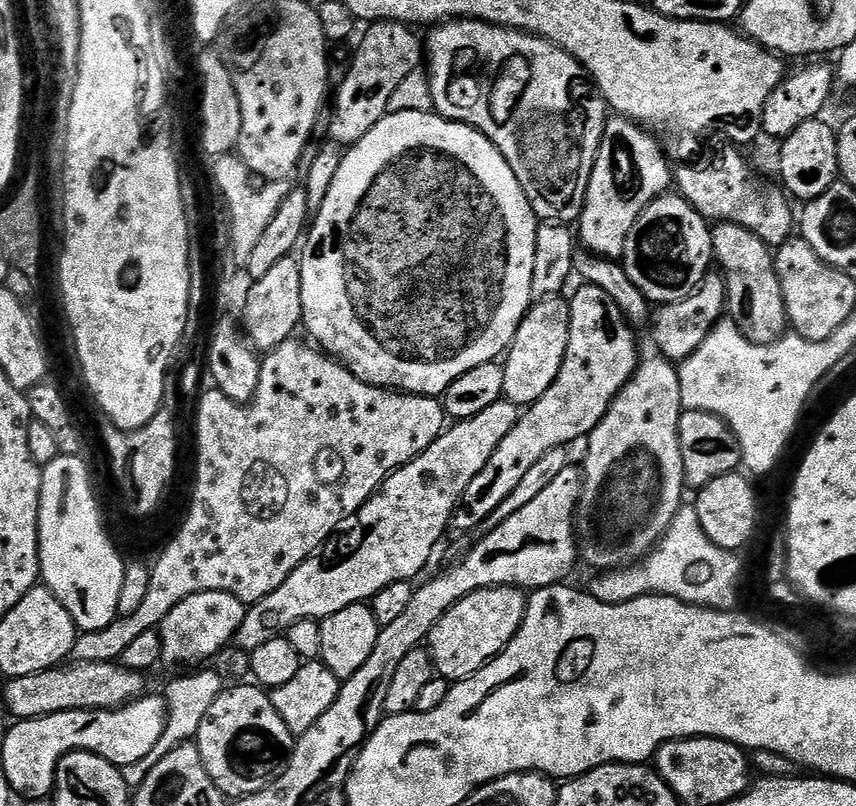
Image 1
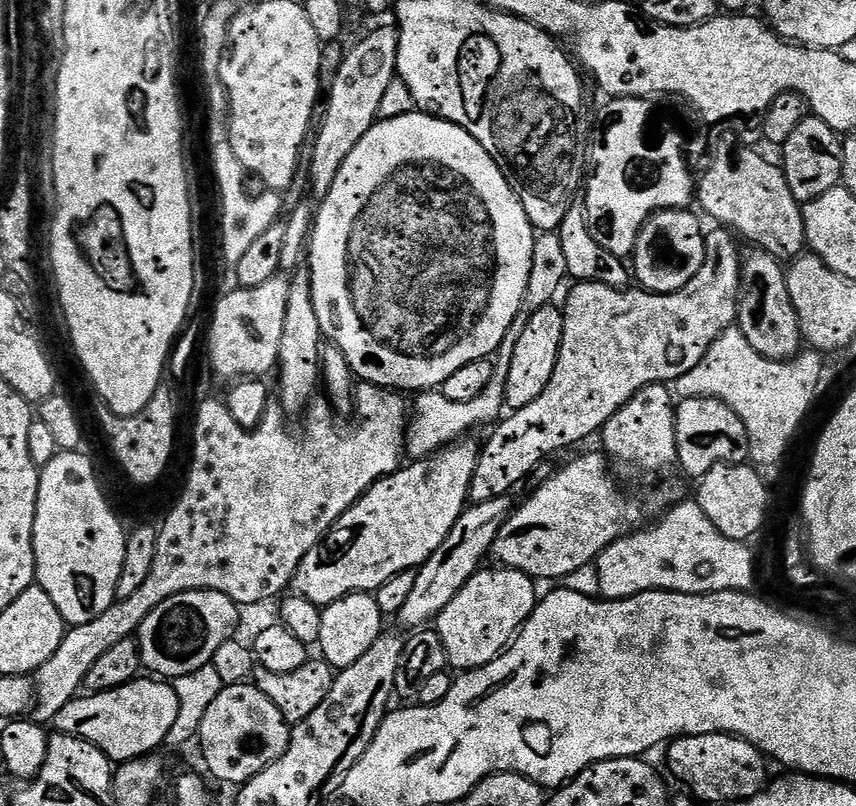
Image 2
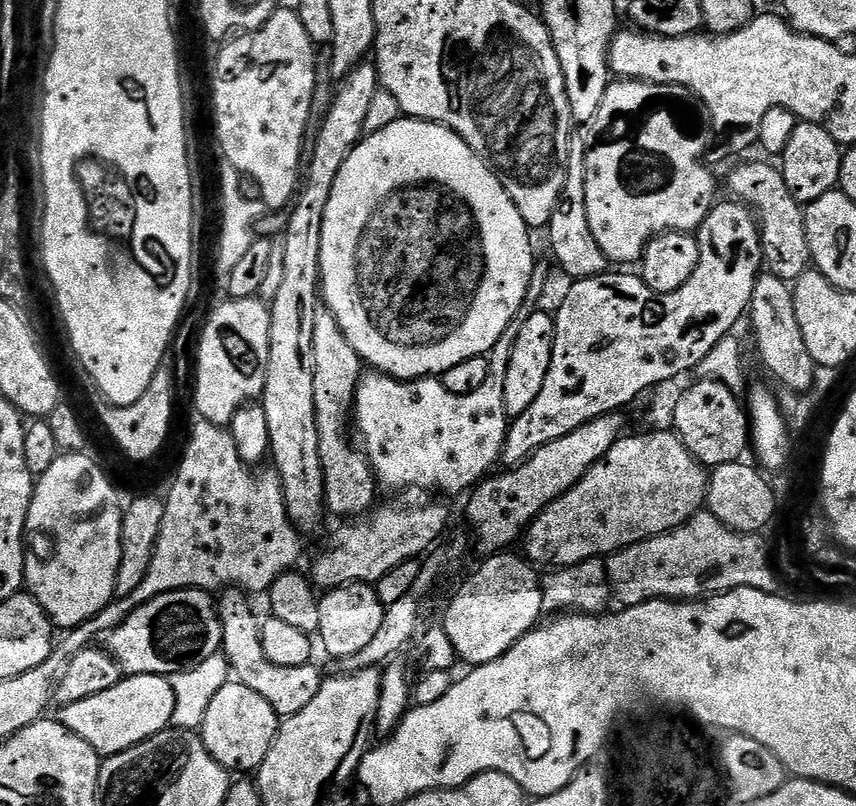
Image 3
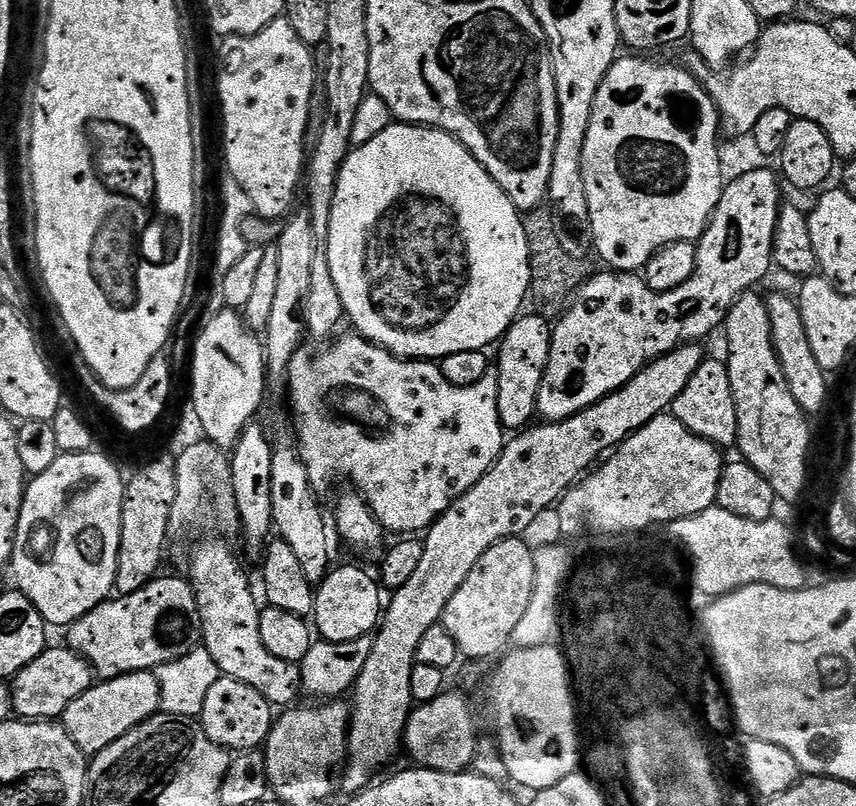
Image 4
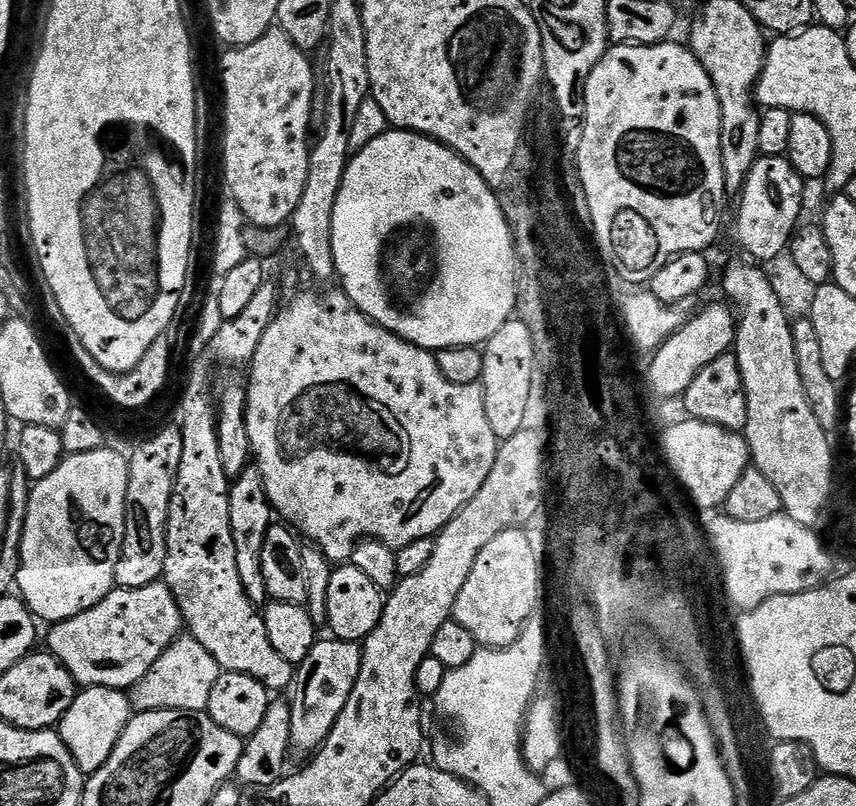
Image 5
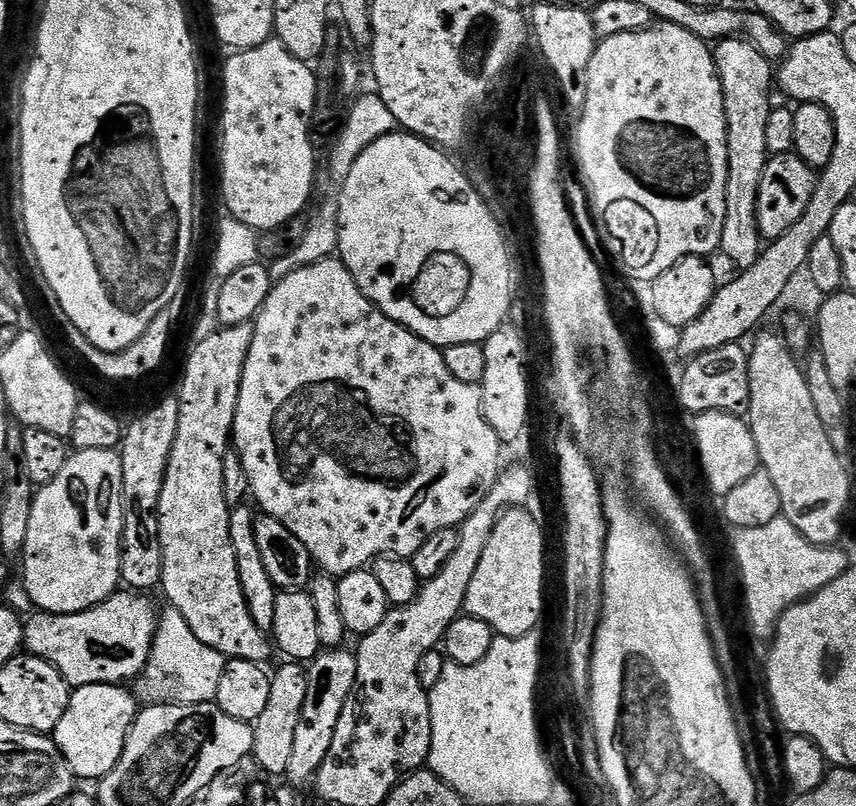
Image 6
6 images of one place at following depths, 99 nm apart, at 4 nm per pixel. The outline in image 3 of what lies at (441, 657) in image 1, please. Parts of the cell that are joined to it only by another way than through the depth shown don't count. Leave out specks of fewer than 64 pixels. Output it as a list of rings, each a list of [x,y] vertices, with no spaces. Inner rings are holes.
[[[492,554],[460,589],[444,612],[442,626],[454,642],[454,650],[468,666],[494,662],[506,654],[541,619],[543,590],[537,569],[523,555]]]

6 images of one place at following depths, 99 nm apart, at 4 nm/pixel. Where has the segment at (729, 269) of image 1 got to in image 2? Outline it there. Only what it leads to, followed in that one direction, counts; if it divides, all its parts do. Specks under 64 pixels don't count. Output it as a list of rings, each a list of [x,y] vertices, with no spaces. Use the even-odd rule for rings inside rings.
[[[753,251],[753,256],[745,255],[740,265],[740,298],[736,306],[736,324],[741,334],[762,354],[771,360],[790,360],[800,355],[802,337],[798,314],[794,310],[794,302],[790,302],[788,277],[786,268],[781,261],[775,260],[769,252]]]

